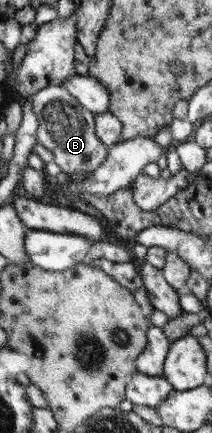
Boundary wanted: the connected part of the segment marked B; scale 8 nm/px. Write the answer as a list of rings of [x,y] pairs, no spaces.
[[[63,85],[46,86],[32,96],[32,108],[38,117],[36,140],[54,156],[54,162],[62,173],[92,173],[101,166],[108,147],[94,133],[95,114],[82,106]]]

